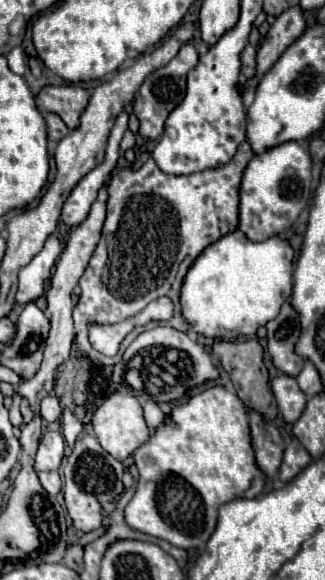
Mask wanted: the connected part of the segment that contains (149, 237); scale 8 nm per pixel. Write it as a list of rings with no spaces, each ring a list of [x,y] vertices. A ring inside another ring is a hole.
[[[243,142],[235,156],[217,168],[187,176],[169,176],[159,170],[153,158],[149,158],[139,170],[119,170],[109,182],[107,208],[117,212],[119,222],[107,230],[109,248],[109,280],[103,296],[83,296],[83,278],[79,280],[81,294],[73,308],[75,322],[75,344],[87,355],[91,364],[110,367],[119,362],[122,354],[114,357],[103,356],[95,350],[87,338],[87,324],[115,324],[125,318],[139,314],[151,300],[167,296],[175,304],[173,318],[167,326],[185,332],[187,324],[181,316],[179,288],[193,260],[215,240],[237,230],[239,224],[239,184],[245,166],[253,158],[253,150]],[[115,228],[115,230],[113,230]],[[83,334],[83,338],[81,338]]]

